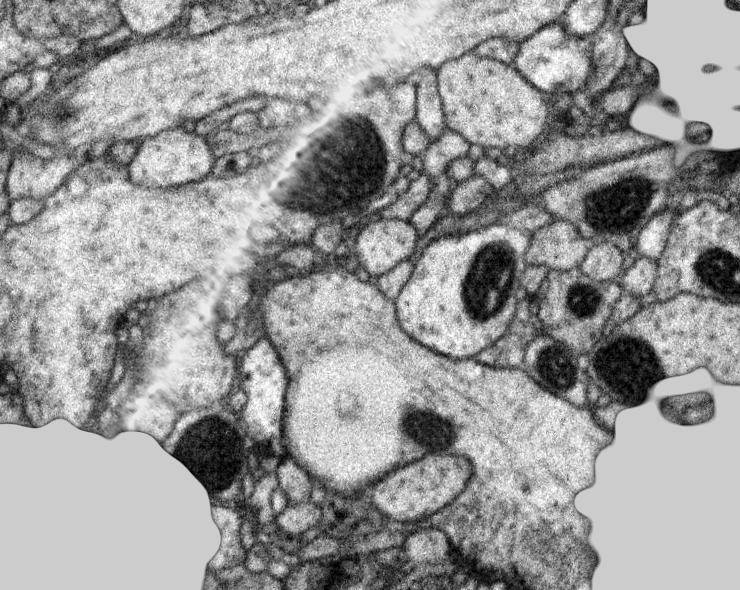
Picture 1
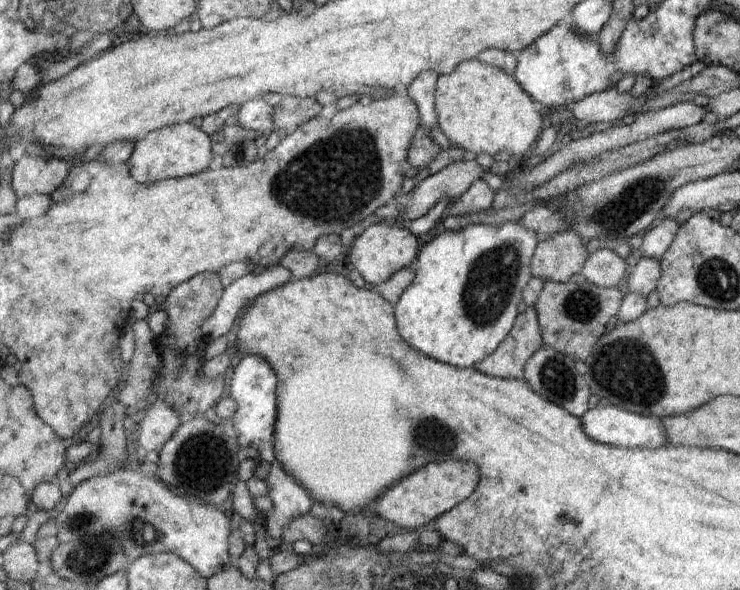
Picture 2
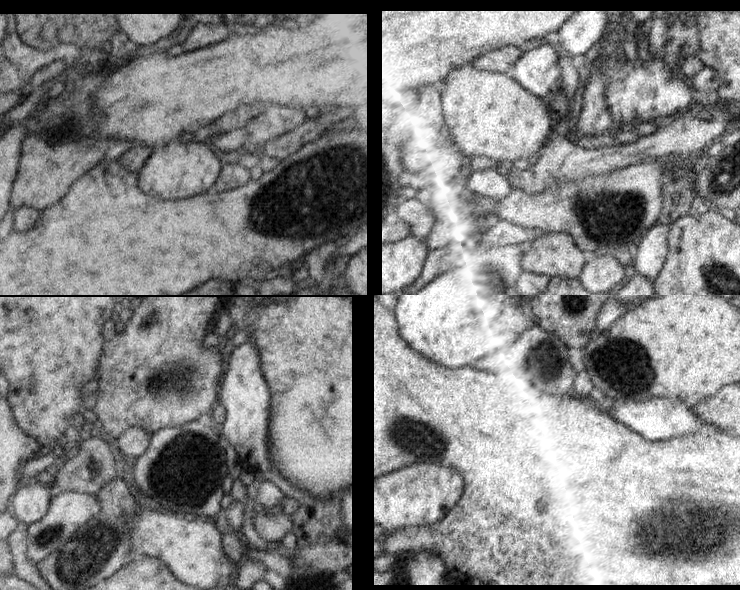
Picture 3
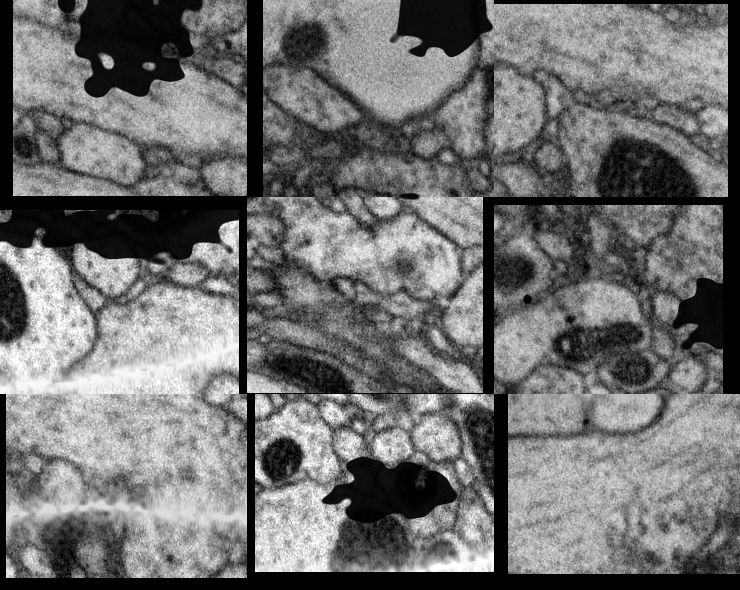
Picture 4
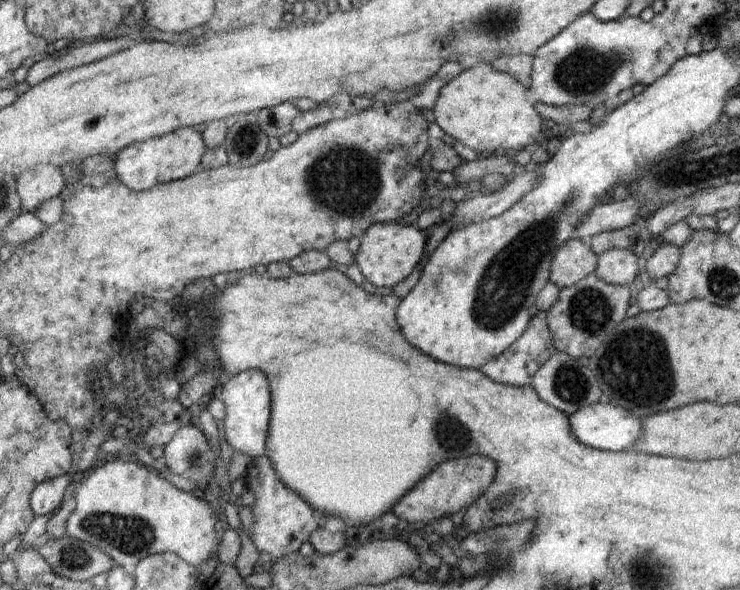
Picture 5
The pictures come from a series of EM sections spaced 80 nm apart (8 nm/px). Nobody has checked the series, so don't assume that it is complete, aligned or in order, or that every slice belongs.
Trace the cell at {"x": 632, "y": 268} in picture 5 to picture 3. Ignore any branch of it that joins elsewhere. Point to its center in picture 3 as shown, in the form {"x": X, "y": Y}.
{"x": 603, "y": 272}

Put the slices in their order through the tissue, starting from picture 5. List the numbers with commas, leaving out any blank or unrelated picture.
5, 4, 2, 1, 3

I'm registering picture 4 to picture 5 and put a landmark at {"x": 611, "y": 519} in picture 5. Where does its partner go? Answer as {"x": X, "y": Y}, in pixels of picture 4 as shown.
{"x": 628, "y": 503}

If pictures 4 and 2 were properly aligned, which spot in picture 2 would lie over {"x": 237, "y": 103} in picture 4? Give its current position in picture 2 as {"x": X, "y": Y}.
{"x": 29, "y": 105}

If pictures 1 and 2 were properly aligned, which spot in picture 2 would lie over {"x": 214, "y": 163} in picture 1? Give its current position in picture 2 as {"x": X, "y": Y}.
{"x": 219, "y": 156}

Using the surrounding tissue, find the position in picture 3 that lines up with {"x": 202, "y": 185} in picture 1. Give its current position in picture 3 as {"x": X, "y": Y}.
{"x": 206, "y": 197}

